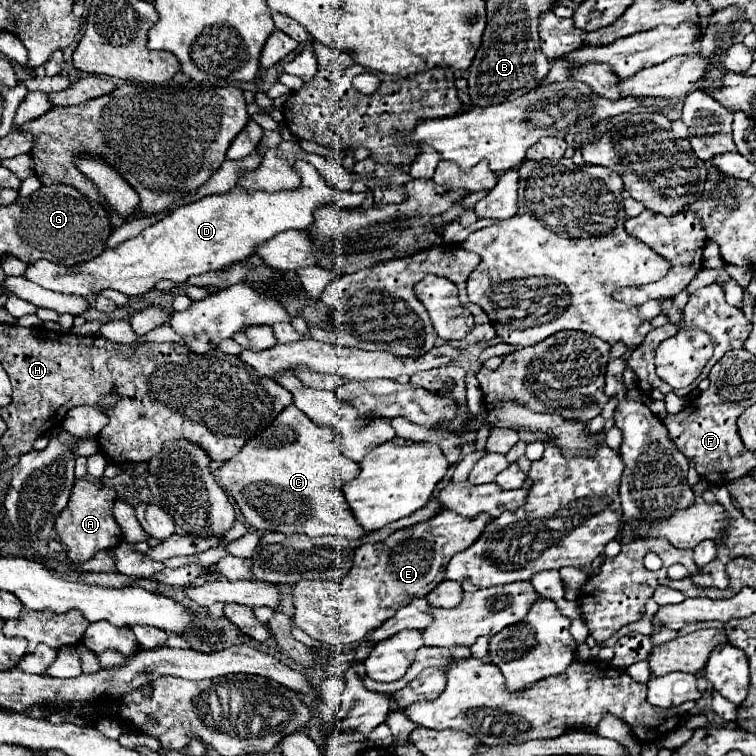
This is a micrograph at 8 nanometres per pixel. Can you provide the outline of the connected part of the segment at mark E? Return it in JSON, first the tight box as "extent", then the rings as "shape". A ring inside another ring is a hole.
{"extent":[293,510,489,646],"shape":[[[441,510],[425,522],[389,534],[383,542],[369,544],[369,560],[367,544],[359,546],[349,574],[339,582],[301,580],[293,586],[295,624],[311,638],[329,646],[353,644],[367,638],[371,630],[389,620],[401,606],[409,604],[413,598],[427,596],[443,582],[449,558],[469,548],[489,518],[489,514],[463,518],[449,510]]]}

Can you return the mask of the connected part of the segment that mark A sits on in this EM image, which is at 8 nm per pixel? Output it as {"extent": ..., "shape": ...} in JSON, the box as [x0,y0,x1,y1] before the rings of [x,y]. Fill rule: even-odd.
{"extent":[55,478,123,564],"shape":[[[87,478],[75,480],[69,504],[55,520],[55,530],[57,530],[59,540],[67,548],[69,564],[87,562],[89,558],[95,556],[95,552],[119,546],[123,542],[123,532],[121,532],[115,516],[113,516],[113,502],[115,502],[115,490],[113,488],[97,486]]]}

